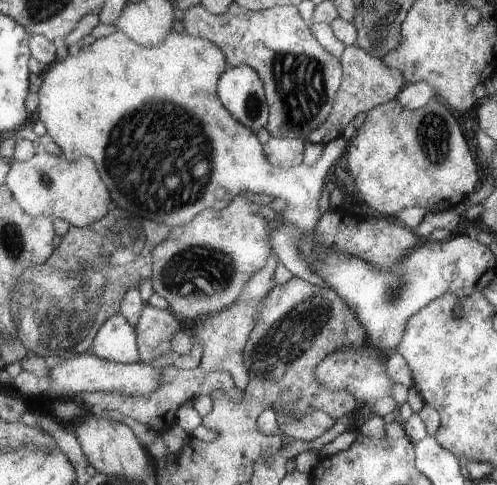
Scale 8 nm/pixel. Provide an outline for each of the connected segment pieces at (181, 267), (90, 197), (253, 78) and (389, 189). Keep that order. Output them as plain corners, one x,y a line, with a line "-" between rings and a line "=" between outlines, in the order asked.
237,196
231,200
227,208
221,212
217,210
203,210
191,222
179,228
171,228
171,234
167,240
163,240
155,250
153,250
153,274
151,274
151,284
153,292
159,294
163,300
169,304
169,312
175,314
179,320
193,320
199,322
201,318
213,316
221,312
223,308
231,306
241,294
243,288
247,286
247,280
261,270
267,260
273,256
273,250
269,246
269,228
267,222
257,214
261,206
251,202
251,196
=
41,150
27,162
11,160
11,168
5,178
5,186
13,194
13,200
35,218
65,220
71,228
85,228
105,218
113,206
111,194
95,166
95,160
81,158
69,162
63,156
51,156
=
227,66
217,82
217,96
223,106
233,114
235,120
251,128
255,134
269,122
269,106
265,102
261,84
259,74
249,66
=
439,98
419,110
407,110
397,100
369,110
343,154
343,168
355,180
363,208
381,218
391,218
407,208
423,208
425,212
455,208
479,180
461,128

